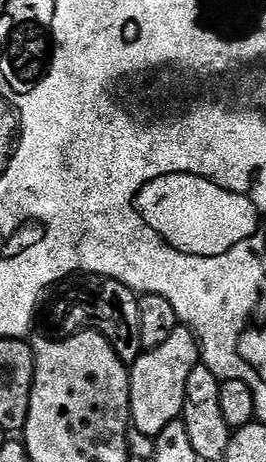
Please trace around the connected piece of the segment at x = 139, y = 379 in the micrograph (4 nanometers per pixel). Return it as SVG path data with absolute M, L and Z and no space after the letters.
M185 327L172 331L172 336L161 347L145 350L129 366L130 370L130 421L147 439L153 439L168 427L168 423L179 420L184 407L184 391L188 375L192 375L195 365L200 361L198 338Z

